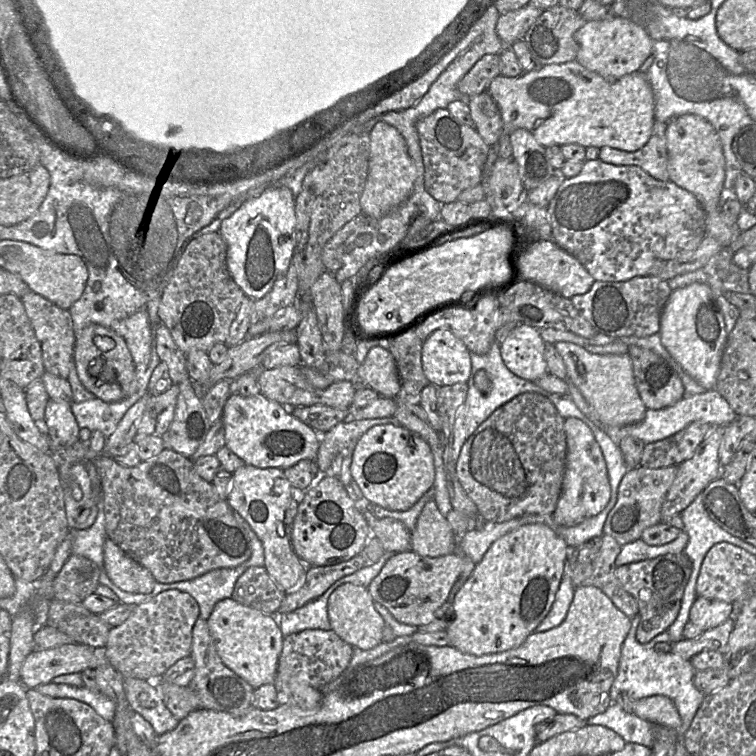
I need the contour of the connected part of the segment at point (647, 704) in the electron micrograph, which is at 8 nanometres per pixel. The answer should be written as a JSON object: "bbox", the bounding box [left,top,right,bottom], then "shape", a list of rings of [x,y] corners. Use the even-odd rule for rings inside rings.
{"bbox":[633,695,682,730],"shape":[[[663,695],[633,700],[633,714],[644,720],[675,730],[682,725],[682,719],[674,702]]]}

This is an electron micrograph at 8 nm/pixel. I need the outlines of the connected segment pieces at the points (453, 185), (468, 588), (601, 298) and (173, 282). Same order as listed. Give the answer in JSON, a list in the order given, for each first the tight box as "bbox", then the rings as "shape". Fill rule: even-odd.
[{"bbox":[416,109,490,204],"shape":[[[438,109],[416,124],[424,165],[424,186],[426,191],[440,204],[455,202],[466,189],[482,183],[483,166],[490,146],[488,146],[475,128],[459,122],[447,109]]]},{"bbox":[446,523,566,656],"shape":[[[539,523],[522,525],[495,540],[454,597],[453,620],[446,629],[450,646],[475,656],[520,646],[551,609],[564,572],[566,547],[561,536]]]},{"bbox":[570,276,671,338],"shape":[[[644,276],[621,282],[595,280],[585,294],[575,295],[570,300],[597,332],[615,338],[643,338],[659,333],[662,311],[671,292],[666,280]]]},{"bbox":[158,232,246,355],"shape":[[[219,232],[193,238],[186,246],[177,267],[163,290],[158,307],[158,316],[169,330],[177,347],[186,355],[193,350],[204,352],[216,343],[224,343],[230,325],[246,295],[230,277],[226,266],[226,243]]]}]

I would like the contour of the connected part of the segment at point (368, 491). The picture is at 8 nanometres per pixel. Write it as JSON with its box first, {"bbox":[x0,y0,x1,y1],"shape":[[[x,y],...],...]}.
{"bbox":[351,425,434,511],"shape":[[[376,425],[357,441],[351,475],[368,503],[390,511],[407,511],[433,487],[434,456],[430,446],[417,433],[401,425]]]}

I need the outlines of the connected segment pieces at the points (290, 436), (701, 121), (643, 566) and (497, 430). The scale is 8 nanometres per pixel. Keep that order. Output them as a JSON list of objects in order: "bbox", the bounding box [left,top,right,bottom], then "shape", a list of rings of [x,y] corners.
[{"bbox":[223,393,320,470],"shape":[[[231,393],[223,410],[225,446],[245,464],[257,468],[280,468],[282,470],[301,460],[315,460],[320,434],[295,418],[288,407],[268,399],[263,394],[243,397]]]},{"bbox":[666,114,741,248],"shape":[[[684,114],[668,122],[666,144],[669,180],[697,198],[705,211],[707,236],[716,239],[723,248],[728,248],[741,231],[736,224],[729,225],[723,220],[721,192],[725,180],[725,158],[716,130],[706,119]]]},{"bbox":[615,552,692,643],"shape":[[[685,552],[668,553],[615,568],[615,576],[622,587],[637,602],[640,621],[637,626],[636,638],[640,643],[649,643],[657,635],[666,631],[675,621],[691,571],[692,562]]]},{"bbox":[456,392,566,523],"shape":[[[525,392],[497,408],[467,438],[456,473],[486,521],[501,523],[524,514],[554,513],[566,461],[564,421],[548,398]]]}]

